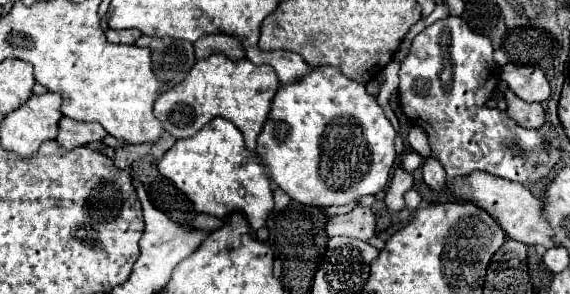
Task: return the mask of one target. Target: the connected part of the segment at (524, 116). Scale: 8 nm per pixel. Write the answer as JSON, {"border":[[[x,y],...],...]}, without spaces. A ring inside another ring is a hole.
{"border":[[[510,88],[505,91],[505,100],[507,100],[507,114],[511,114],[511,118],[515,122],[519,122],[519,126],[527,126],[527,128],[535,128],[535,130],[543,126],[543,122],[545,122],[543,104],[523,102]]]}

